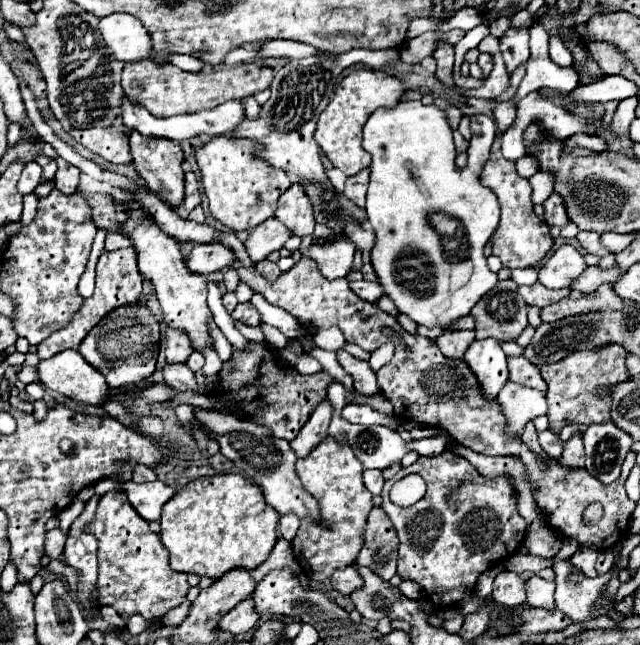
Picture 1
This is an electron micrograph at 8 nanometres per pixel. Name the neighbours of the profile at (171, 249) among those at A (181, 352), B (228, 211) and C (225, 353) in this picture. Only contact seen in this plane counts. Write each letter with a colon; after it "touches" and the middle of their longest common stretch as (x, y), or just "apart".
A: touches (185, 336)
B: apart
C: touches (210, 334)

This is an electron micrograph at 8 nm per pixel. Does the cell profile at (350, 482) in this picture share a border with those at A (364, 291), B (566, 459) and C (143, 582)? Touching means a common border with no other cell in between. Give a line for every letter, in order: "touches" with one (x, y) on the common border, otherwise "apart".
A: apart
B: apart
C: apart

